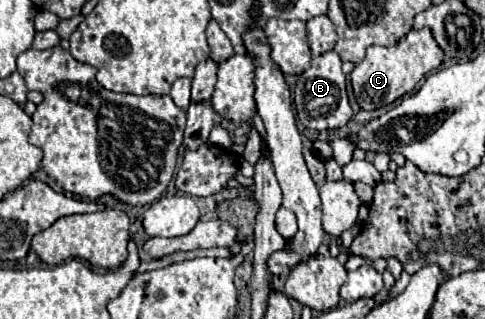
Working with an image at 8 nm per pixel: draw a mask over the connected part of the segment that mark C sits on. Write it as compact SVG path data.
M430 28L422 30L410 30L404 38L400 38L394 46L370 46L366 50L366 58L356 64L356 68L350 72L350 82L354 88L356 102L362 110L376 110L382 106L392 104L396 98L404 96L406 92L414 90L414 86L432 70L436 70L442 64L442 50L434 42Z

